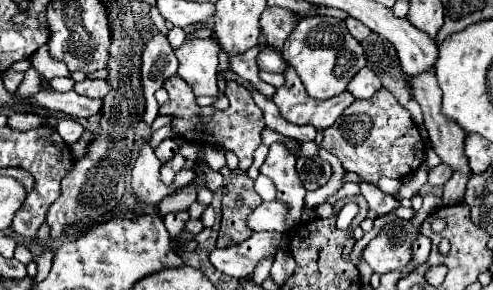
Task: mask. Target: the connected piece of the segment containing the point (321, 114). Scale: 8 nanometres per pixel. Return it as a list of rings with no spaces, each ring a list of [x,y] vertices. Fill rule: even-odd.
[[[291,66],[283,74],[287,82],[275,92],[273,102],[281,110],[281,116],[291,124],[311,124],[317,126],[319,130],[325,130],[333,126],[333,122],[353,102],[351,94],[347,92],[329,98],[327,102],[315,102],[315,98],[311,98],[303,90],[303,84],[299,82],[299,76],[295,74],[295,70],[291,70]]]

